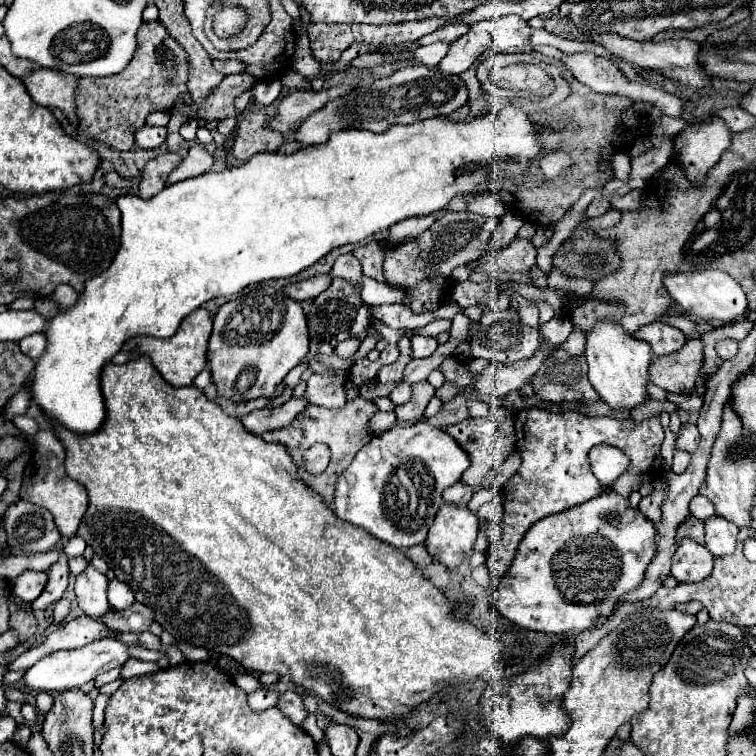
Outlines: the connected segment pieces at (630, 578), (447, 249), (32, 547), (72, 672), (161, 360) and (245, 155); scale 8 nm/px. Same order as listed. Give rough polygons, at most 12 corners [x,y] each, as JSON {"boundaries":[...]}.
{"boundaries":[[[606,491],[548,515],[494,581],[504,619],[594,627],[634,591],[654,525]],[[446,211],[386,251],[386,283],[450,279],[488,249],[496,217]],[[10,505],[2,523],[12,555],[46,553],[60,541],[50,511]],[[98,639],[56,651],[22,677],[30,691],[80,689],[122,667],[132,643]],[[204,307],[172,337],[138,335],[130,359],[152,359],[170,385],[186,387],[206,367],[212,317]],[[264,107],[242,115],[232,155],[248,161],[254,153],[276,151],[284,135],[268,127]]]}

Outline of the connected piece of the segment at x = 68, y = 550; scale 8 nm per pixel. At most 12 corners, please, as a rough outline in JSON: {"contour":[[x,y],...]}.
{"contour":[[72,537],[64,545],[68,559],[82,555],[86,549],[82,537]]}

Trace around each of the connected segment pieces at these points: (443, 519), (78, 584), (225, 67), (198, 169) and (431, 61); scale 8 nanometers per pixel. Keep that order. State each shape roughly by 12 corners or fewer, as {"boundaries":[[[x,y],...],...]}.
{"boundaries":[[[444,503],[426,549],[448,569],[468,561],[478,517]],[[92,563],[76,575],[74,593],[88,617],[110,611],[108,577]],[[214,61],[216,71],[224,75],[248,71],[242,61]],[[192,145],[186,159],[170,173],[168,185],[210,171],[212,153]],[[436,41],[414,51],[422,65],[436,67],[452,43]]]}

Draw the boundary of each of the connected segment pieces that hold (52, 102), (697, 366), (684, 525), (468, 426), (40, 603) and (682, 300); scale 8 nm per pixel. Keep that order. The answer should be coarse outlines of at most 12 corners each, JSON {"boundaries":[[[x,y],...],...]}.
{"boundaries":[[[34,69],[22,79],[34,103],[76,117],[78,77]],[[692,337],[676,355],[652,359],[650,381],[690,395],[704,365]],[[694,515],[676,529],[676,545],[682,539],[704,543],[704,523]],[[502,405],[490,417],[450,425],[468,453],[462,475],[482,487],[514,451],[514,417]],[[66,555],[48,571],[42,595],[32,603],[38,611],[58,601],[68,587]],[[724,271],[668,275],[670,297],[700,321],[746,315],[742,287]]]}

